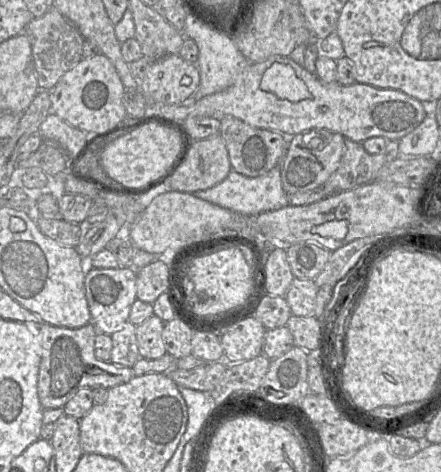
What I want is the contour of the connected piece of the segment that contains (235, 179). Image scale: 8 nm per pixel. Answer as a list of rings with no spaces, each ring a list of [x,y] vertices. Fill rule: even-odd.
[[[281,164],[275,166],[268,173],[254,178],[231,170],[228,176],[220,183],[193,194],[200,199],[241,215],[258,215],[263,212],[281,209],[289,205],[288,195],[281,183]]]

